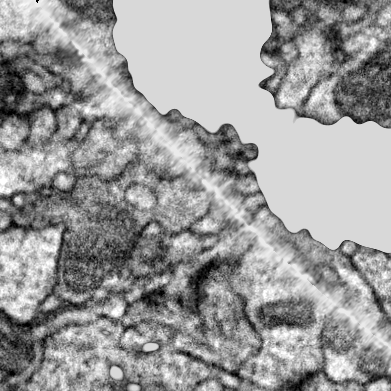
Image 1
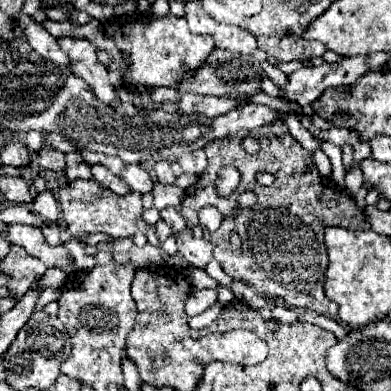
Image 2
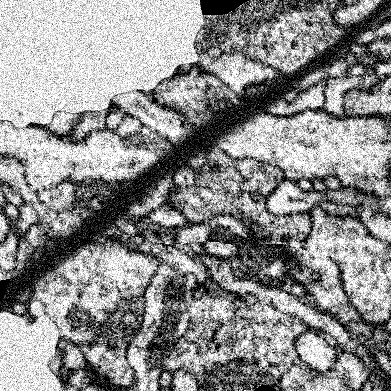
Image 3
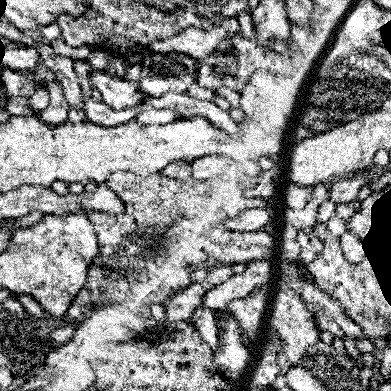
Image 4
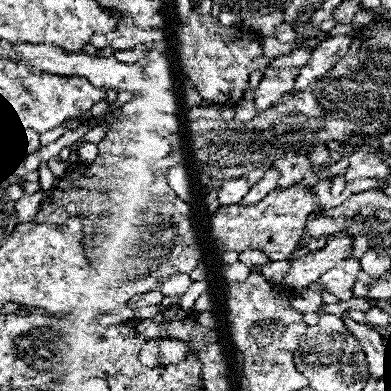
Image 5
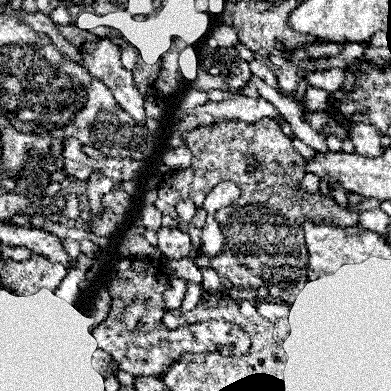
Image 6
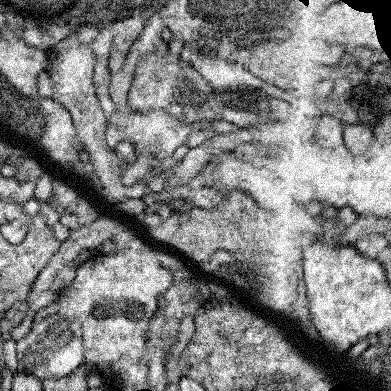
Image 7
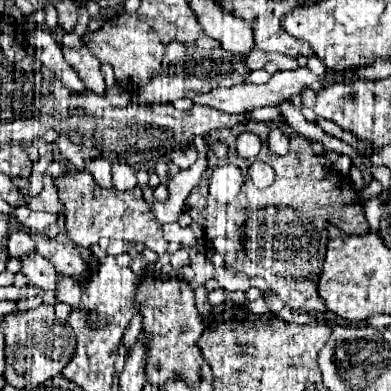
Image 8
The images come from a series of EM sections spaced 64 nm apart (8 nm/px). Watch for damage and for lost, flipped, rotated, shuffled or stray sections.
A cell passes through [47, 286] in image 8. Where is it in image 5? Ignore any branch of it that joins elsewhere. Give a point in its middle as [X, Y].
[337, 282]

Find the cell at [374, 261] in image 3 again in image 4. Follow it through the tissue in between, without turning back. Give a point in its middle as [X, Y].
[48, 261]

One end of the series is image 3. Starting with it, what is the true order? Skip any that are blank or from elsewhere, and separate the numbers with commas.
3, 4, 7, 1, 6, 2, 5, 8

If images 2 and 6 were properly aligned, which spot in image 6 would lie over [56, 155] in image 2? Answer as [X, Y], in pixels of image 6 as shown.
[80, 165]

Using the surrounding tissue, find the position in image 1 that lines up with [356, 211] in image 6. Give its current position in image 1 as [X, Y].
[14, 211]

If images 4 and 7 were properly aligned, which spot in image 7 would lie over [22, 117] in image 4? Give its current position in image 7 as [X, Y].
[385, 135]

